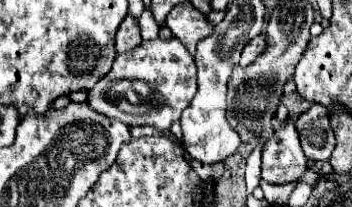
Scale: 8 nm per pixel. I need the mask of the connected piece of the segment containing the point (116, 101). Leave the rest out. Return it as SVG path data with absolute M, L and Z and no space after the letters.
M173 40L141 42L137 48L125 54L117 54L111 72L87 90L87 104L109 118L121 120L127 126L153 126L157 130L169 130L179 120L183 108L189 106L197 92L197 68L193 56L185 46Z

